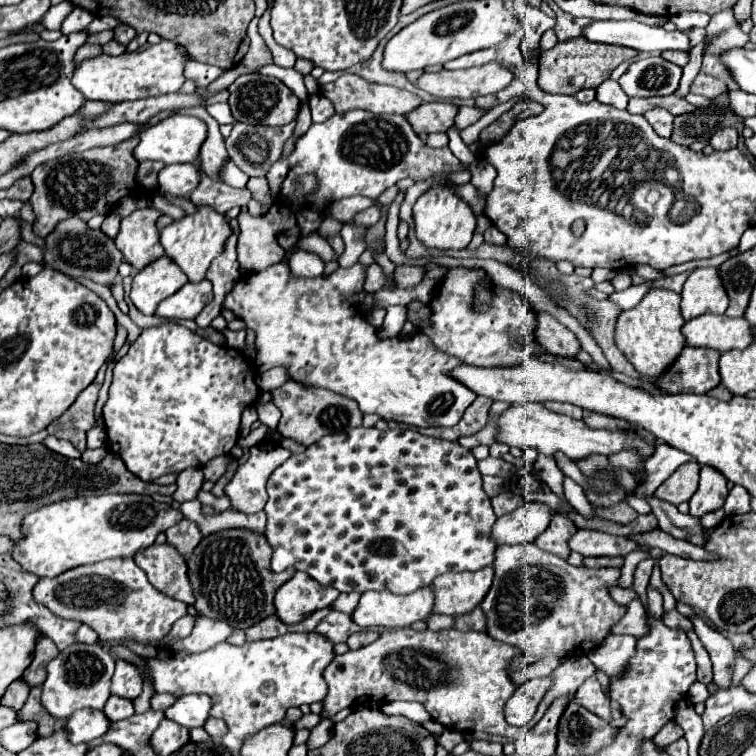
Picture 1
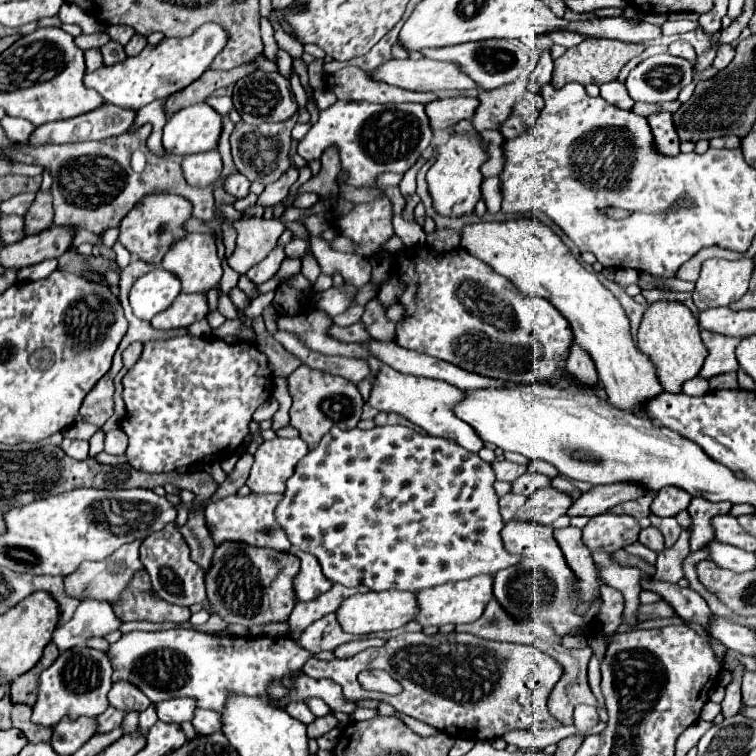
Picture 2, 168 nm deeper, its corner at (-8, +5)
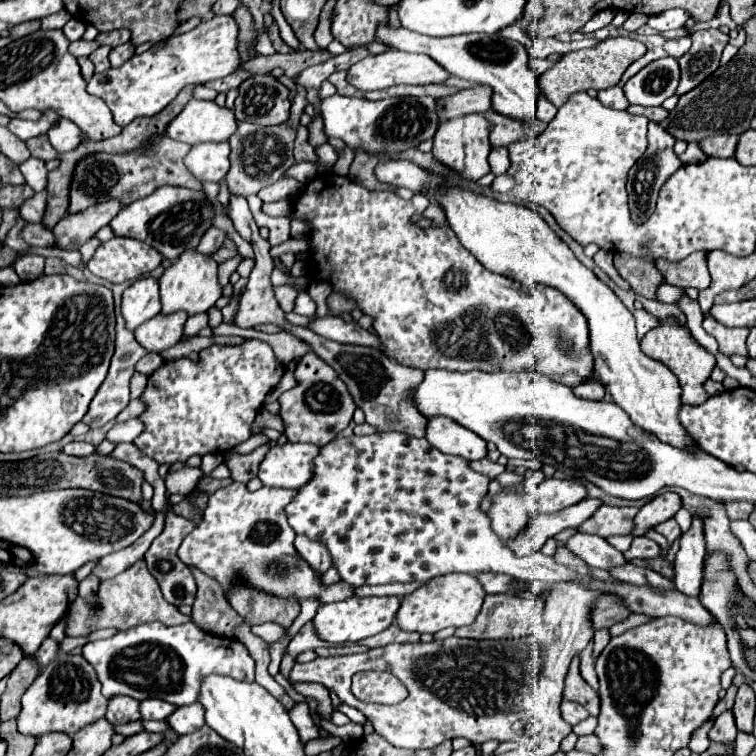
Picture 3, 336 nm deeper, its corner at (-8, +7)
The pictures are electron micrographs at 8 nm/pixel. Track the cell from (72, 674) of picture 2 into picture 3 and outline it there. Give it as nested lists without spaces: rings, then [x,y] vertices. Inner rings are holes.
[[[62,653],[44,667],[42,675],[36,677],[22,695],[22,711],[16,719],[18,731],[32,737],[42,737],[52,731],[74,735],[82,727],[102,719],[106,713],[106,703],[108,699],[100,693],[100,681],[96,681],[96,671],[92,665],[88,665],[80,655]]]

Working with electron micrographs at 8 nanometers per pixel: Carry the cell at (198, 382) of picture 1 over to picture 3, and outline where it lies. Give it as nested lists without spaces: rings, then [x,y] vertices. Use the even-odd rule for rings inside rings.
[[[244,339],[240,345],[234,347],[212,345],[200,351],[198,361],[190,359],[166,361],[148,379],[146,391],[142,395],[148,409],[140,415],[146,429],[134,443],[144,455],[152,457],[158,463],[168,465],[172,465],[174,461],[186,461],[192,455],[226,453],[250,437],[250,425],[256,413],[260,411],[264,397],[280,383],[284,371],[286,369],[284,365],[278,363],[272,347],[260,339]]]

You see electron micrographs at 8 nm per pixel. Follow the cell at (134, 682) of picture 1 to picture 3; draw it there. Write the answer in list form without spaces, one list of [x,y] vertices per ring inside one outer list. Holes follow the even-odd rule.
[[[112,697],[108,701],[108,713],[106,713],[108,723],[120,725],[120,723],[130,723],[138,719],[140,719],[138,701],[132,701],[130,697]]]

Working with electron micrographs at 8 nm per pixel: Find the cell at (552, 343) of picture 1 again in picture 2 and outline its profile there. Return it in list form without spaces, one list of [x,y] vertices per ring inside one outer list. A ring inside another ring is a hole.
[[[572,343],[572,347],[568,349],[566,371],[574,379],[580,379],[580,383],[584,383],[586,389],[592,389],[598,383],[596,365],[594,365],[592,357],[588,355],[588,351],[584,351],[584,347],[580,347],[578,343]]]

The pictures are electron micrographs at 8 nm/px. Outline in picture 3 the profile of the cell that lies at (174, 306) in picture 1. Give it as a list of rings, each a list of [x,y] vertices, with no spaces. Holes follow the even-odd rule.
[[[160,313],[136,327],[134,337],[148,353],[162,353],[180,341],[186,319],[184,313],[172,313],[172,317],[162,317]]]

